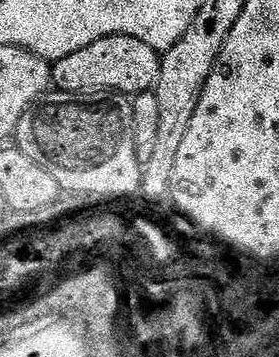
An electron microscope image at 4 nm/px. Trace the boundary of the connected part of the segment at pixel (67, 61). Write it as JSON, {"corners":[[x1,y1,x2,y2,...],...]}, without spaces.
{"corners":[[113,34,96,40,96,44,88,44,88,48,80,48,72,52,72,56,64,56,50,68,50,81,53,89,85,94,88,90,111,90,117,94,133,96,153,91,158,85,162,59,159,51,148,48,144,40,136,40,136,36]]}

